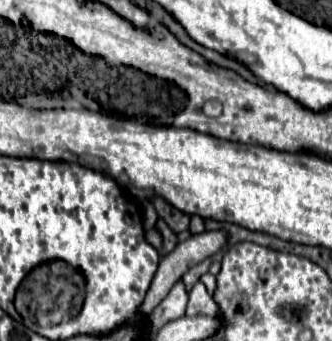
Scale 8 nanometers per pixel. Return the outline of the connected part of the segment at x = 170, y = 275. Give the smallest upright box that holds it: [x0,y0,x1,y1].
[141,229,227,315]

